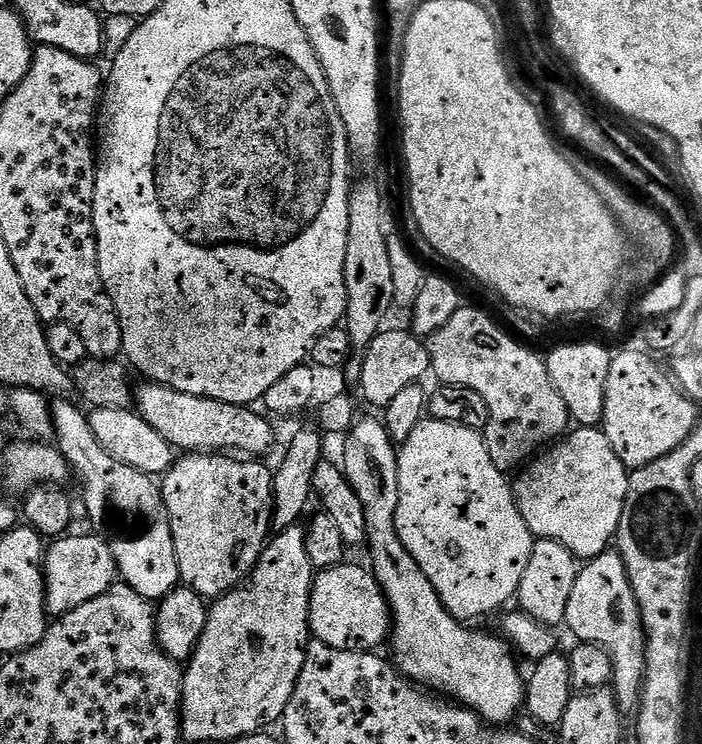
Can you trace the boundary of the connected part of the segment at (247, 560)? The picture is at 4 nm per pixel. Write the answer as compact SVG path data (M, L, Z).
M184 454L165 472L160 484L168 517L172 523L172 537L176 543L178 570L183 587L205 598L219 598L239 588L256 569L264 545L270 539L272 527L271 467L256 458L237 458L232 454Z

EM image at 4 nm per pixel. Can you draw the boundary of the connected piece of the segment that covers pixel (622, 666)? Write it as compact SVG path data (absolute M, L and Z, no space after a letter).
M604 552L580 568L574 591L570 594L570 603L566 605L564 624L577 636L577 641L596 644L610 654L614 691L620 711L624 714L635 713L640 707L640 694L644 690L644 623L632 580L619 552Z

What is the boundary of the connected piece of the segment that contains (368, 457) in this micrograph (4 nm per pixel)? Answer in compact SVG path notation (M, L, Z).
M372 416L366 417L365 420L364 417L357 419L345 440L348 441L344 444L344 460L342 459L344 476L350 482L354 494L362 498L362 510L366 510L366 549L368 548L369 554L372 555L370 571L380 583L384 597L388 599L388 609L392 611L390 645L392 644L392 652L396 655L396 668L404 675L404 679L412 681L413 685L423 686L457 705L470 709L481 720L493 726L511 725L521 715L526 704L526 680L523 675L520 677L520 668L516 665L517 657L510 651L508 641L499 635L496 637L488 632L479 632L476 626L469 626L451 616L444 609L444 604L438 598L430 578L422 574L420 561L413 558L412 550L400 541L398 448L390 438L383 419L376 417L375 420Z

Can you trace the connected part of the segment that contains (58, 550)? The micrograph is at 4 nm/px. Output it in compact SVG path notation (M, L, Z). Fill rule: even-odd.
M72 535L53 539L44 553L44 601L52 618L70 614L70 610L78 610L86 602L94 602L94 598L106 594L118 580L114 554L103 536Z

